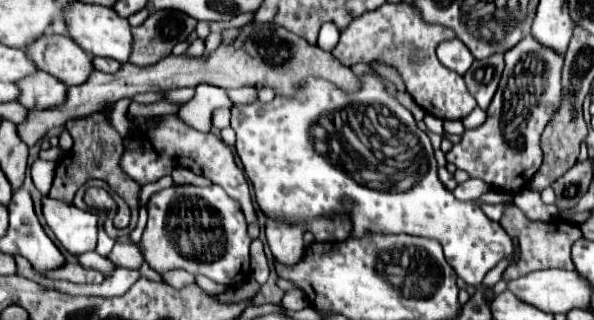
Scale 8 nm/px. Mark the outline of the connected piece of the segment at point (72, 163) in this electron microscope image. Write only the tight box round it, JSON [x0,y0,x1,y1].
[48,114,142,238]

